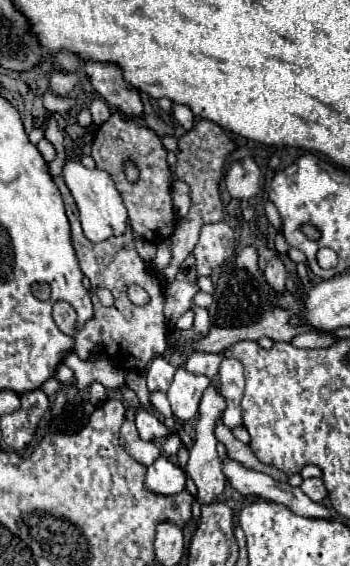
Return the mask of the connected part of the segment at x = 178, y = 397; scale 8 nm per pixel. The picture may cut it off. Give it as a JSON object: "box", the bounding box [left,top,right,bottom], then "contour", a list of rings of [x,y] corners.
{"box":[168,368,210,422],"contour":[[[184,368],[176,370],[174,382],[168,388],[168,400],[178,420],[188,422],[198,414],[198,404],[208,384],[210,384],[210,378],[206,376],[196,376]]]}

